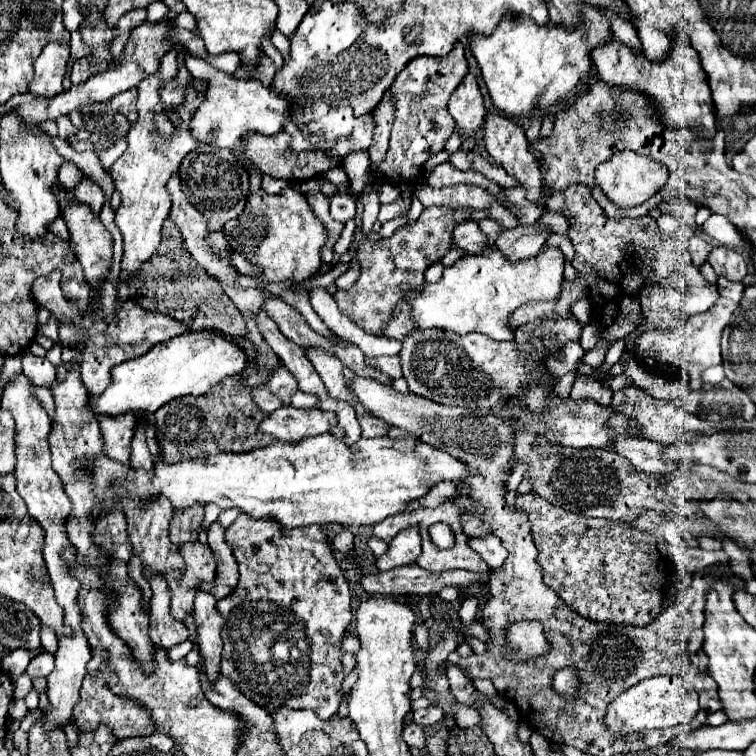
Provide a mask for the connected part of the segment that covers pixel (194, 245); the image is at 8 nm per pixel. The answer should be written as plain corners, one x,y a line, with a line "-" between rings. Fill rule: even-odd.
178,172
168,180
166,190
170,194
172,200
172,208
170,208
170,218
174,220
174,224
180,228
182,238
186,242
186,248
190,250
190,254
194,256
194,260
208,270
208,274
216,276
220,282
228,282
228,284
238,284
236,274
232,268
224,266
222,260
208,248
206,244
206,218
194,208
190,206
190,202
186,200
186,196
182,194
180,188
180,176

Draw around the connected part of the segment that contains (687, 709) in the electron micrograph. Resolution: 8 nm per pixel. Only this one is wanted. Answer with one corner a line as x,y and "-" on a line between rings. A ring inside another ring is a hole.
656,676
632,686
624,694
620,694
620,698
608,704
604,724
612,736
624,736
640,730
656,730
656,728
668,728
678,724
690,724
696,712
698,712
698,694
682,678

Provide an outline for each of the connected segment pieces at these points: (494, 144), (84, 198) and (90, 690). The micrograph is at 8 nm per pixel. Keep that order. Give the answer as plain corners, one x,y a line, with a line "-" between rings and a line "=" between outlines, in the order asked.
500,112
488,114
486,124
484,124
484,146
486,146
486,152
496,160
496,164
500,164
510,176
514,176
520,182
520,186
526,188
526,198
530,202
536,202
540,198
540,194
542,194
540,168
538,168
536,158
528,150
528,140
526,140
522,124
518,124
516,120
506,118
=
84,178
82,184
76,188
76,202
86,204
94,214
100,214
100,210
102,210
106,200
104,200
102,188
94,180
=
102,670
102,674
86,676
82,684
82,696
80,702
74,706
74,720
80,730
96,730
100,724
108,724
114,730
114,736
124,740
124,738
134,738
134,736
148,736
152,734
152,724
148,722
148,710
140,710
136,702
128,702
116,694
112,694
112,682
116,682
116,676
108,670

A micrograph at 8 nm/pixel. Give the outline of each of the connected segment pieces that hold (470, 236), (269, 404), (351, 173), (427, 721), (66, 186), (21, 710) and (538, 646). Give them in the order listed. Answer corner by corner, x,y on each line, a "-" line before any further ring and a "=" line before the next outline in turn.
466,220
462,224
458,224
452,232
452,242
456,248
464,250
464,254
476,254
476,252
484,252
484,250
494,250
494,246
490,248
486,244
486,236
480,232
478,222
474,220
=
264,386
254,388
254,390
252,390
252,396
254,396
256,404
258,404
266,414
270,414
270,412
274,412
276,408
284,406
284,404
282,404
282,400
280,400
278,396
274,396
272,392
268,392
=
356,152
344,158
342,168
346,170
348,178
350,178
350,188
356,196
360,196
364,192
364,184
366,184
366,176
368,176
368,152
=
436,706
414,710
414,722
422,724
422,726
432,726
432,724
440,722
442,718
444,718
444,714
440,714
440,708
436,708
=
64,162
62,168
60,168
60,176
58,178
60,178
60,188
64,192
68,192
70,196
74,196
74,188
78,186
80,178
84,178
84,176
72,162
=
14,699
8,709
8,715
13,719
21,719
25,714
29,714
30,710
26,708
24,700
=
516,622
508,626
508,648
506,654
512,660
538,658
548,652
548,640
540,622

